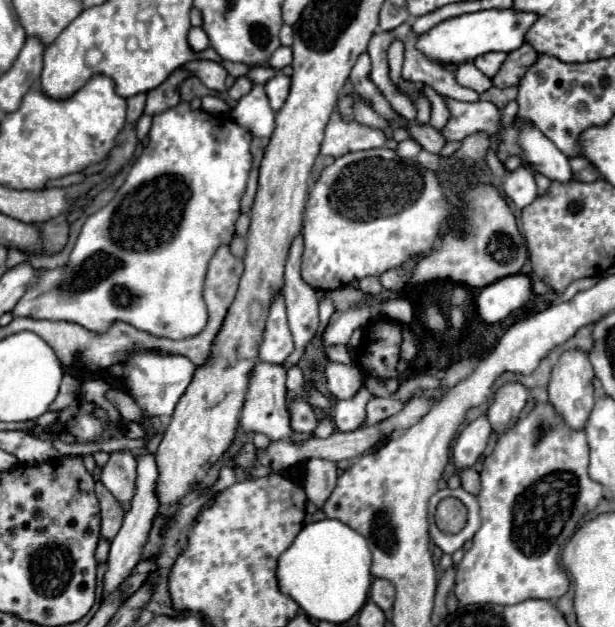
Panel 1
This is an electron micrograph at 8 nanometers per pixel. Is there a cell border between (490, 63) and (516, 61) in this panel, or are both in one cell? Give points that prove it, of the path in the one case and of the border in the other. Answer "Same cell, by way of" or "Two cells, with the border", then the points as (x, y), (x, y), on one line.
Two cells, with the border (492, 79), (501, 71), (501, 68), (503, 67), (503, 62), (505, 62), (508, 55)

